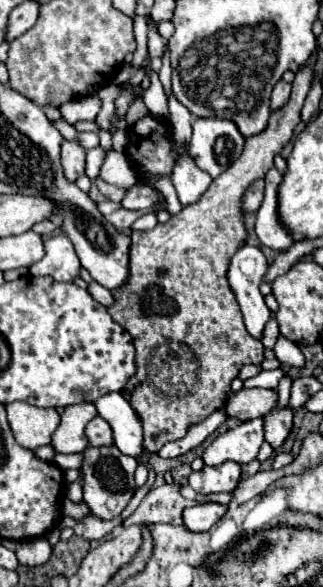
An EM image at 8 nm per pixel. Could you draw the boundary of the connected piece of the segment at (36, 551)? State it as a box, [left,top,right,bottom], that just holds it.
[16,536,52,568]

